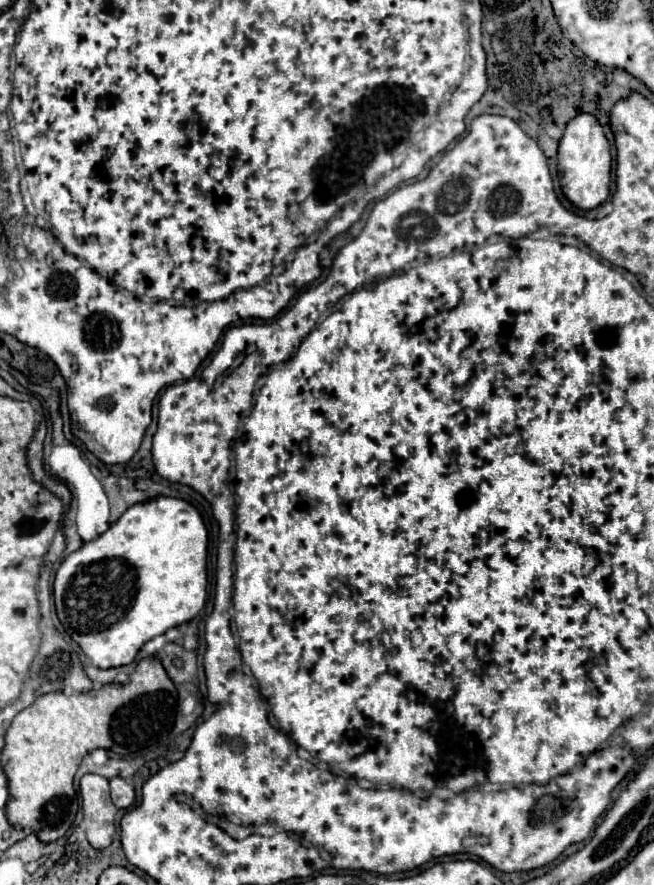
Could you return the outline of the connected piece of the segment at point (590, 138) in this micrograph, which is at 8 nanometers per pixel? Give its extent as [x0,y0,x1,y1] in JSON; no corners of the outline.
[558,115,610,209]

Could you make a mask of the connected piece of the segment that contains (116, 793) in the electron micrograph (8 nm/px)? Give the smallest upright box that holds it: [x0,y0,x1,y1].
[110,777,136,809]

